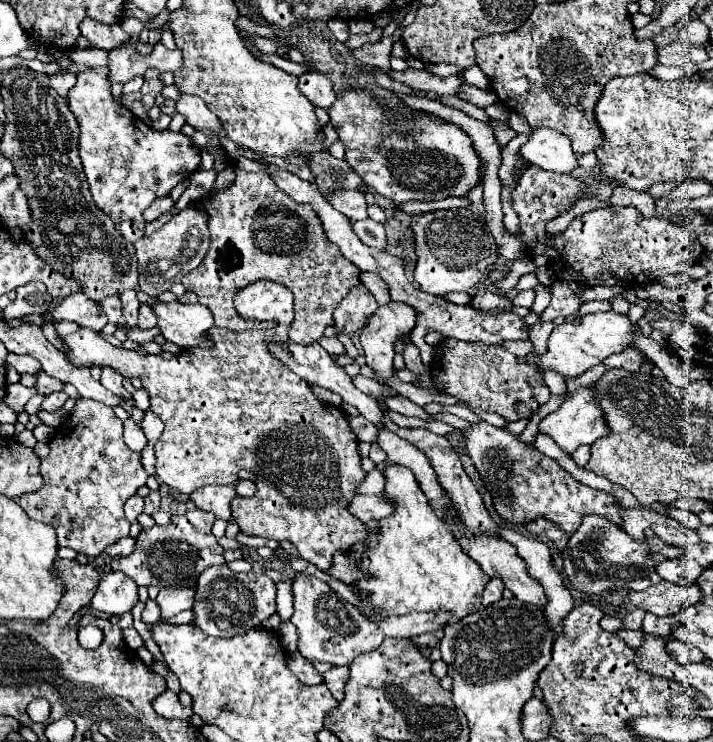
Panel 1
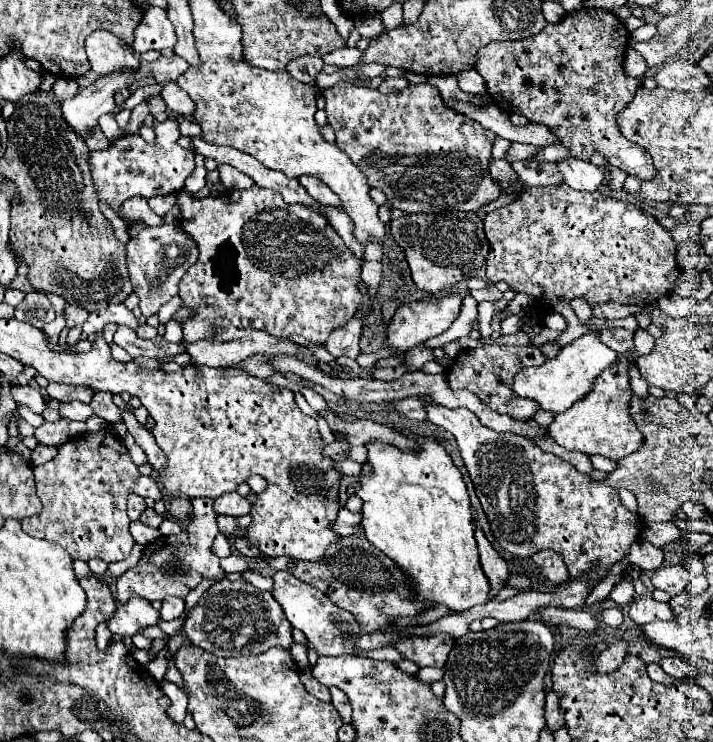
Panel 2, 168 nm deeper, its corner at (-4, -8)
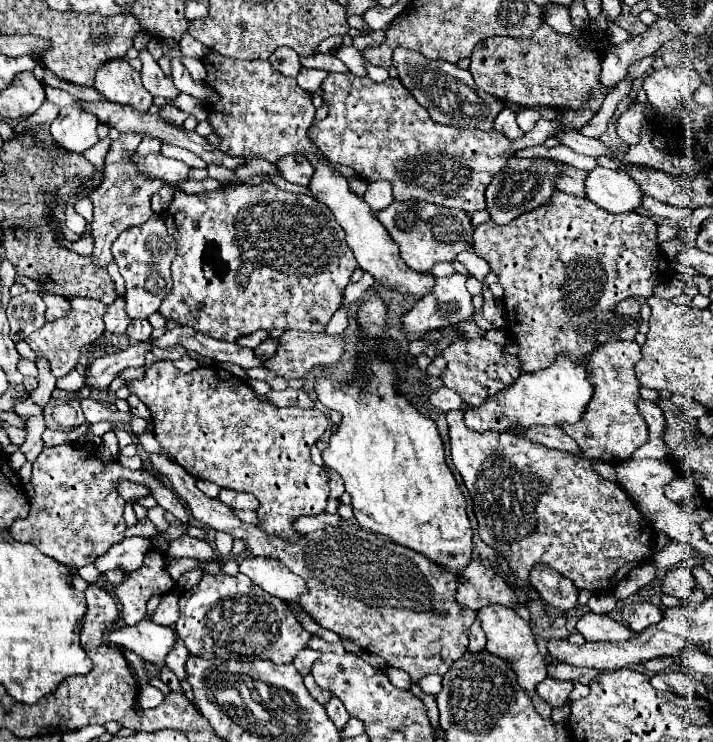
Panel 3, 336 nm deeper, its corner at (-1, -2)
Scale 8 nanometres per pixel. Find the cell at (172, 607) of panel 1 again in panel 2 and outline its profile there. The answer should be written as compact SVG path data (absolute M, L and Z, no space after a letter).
M165 598L163 608L161 608L161 618L163 620L175 620L183 614L183 610L185 610L183 598Z

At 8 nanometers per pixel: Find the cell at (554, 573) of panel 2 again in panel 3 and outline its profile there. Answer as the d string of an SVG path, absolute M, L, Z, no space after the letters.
M538 564L538 568L532 568L530 582L540 592L550 616L566 612L578 604L578 588L574 588L566 576L554 572L548 564Z

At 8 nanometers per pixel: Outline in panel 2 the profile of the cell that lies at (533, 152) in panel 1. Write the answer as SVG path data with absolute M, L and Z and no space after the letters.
M571 158L571 160L561 160L557 162L561 166L561 174L573 190L583 190L583 192L599 192L601 186L605 186L605 172L599 166L593 166L591 162Z

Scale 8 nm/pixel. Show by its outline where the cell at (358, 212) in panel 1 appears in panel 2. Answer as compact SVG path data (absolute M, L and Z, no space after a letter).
M303 174L303 176L299 176L297 180L299 180L299 184L307 190L307 194L309 194L313 200L317 200L317 202L321 202L321 204L337 206L337 196L335 196L319 178Z

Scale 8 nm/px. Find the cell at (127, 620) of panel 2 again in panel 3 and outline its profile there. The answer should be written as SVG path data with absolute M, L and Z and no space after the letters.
M150 618L140 620L134 626L122 626L116 628L108 640L112 644L120 644L134 654L138 654L144 660L150 660L158 668L164 666L164 656L172 648L176 634L172 628L162 628L160 624L154 624Z

